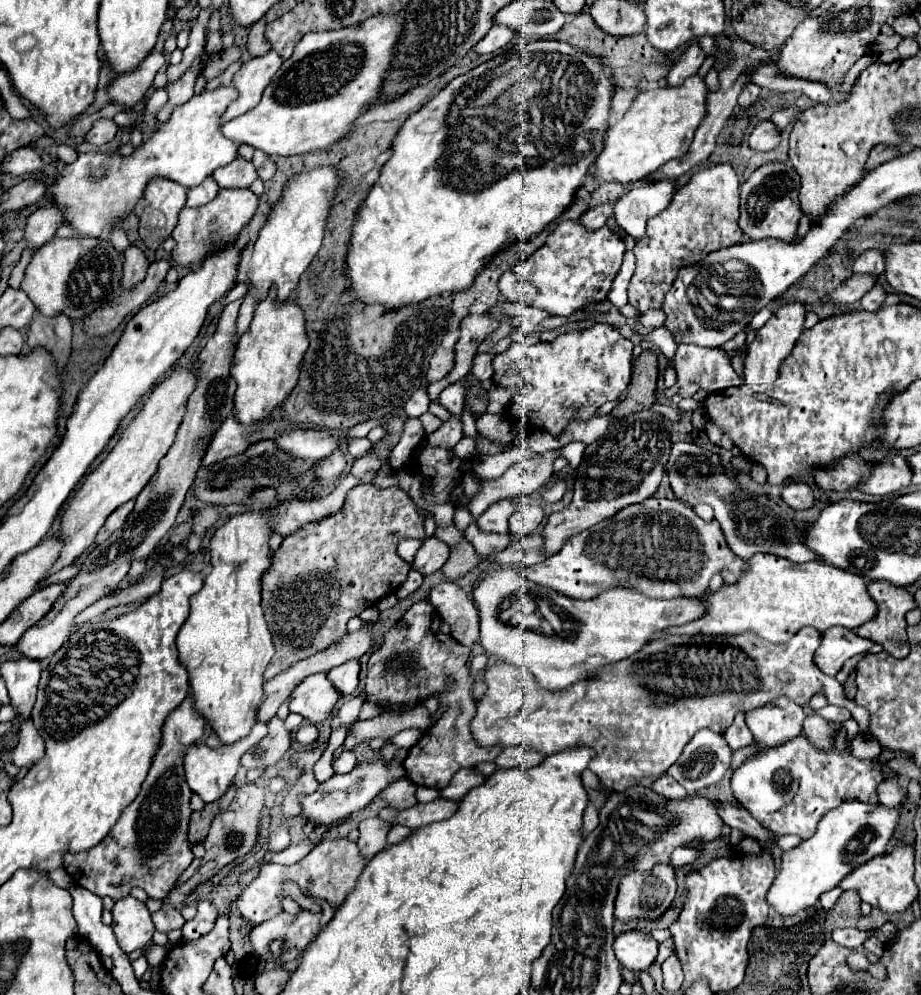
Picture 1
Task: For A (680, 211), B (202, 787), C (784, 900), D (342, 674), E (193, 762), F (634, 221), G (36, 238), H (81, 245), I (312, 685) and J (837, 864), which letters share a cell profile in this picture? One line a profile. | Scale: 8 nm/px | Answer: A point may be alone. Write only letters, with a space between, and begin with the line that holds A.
A
B E
C J
D
F
G
H
I

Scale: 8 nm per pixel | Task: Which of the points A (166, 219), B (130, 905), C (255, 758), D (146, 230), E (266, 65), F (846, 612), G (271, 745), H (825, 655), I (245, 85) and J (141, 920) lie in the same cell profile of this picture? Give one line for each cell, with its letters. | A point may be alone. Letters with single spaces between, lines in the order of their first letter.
A D
B J
C G
E I
F
H

